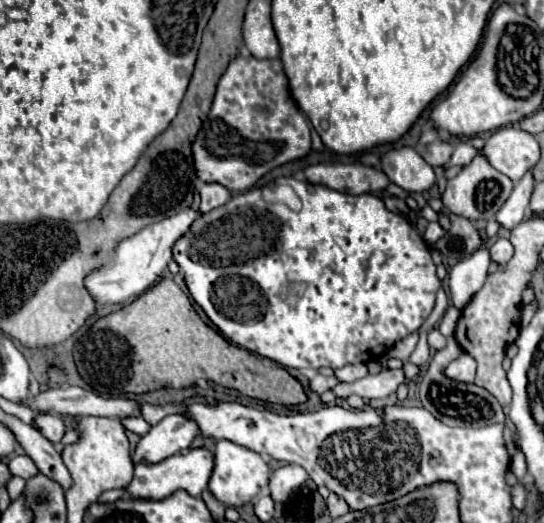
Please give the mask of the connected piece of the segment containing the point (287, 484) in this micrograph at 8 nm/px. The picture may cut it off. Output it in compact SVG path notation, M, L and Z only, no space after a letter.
M283 465L277 471L273 471L269 481L269 493L275 501L287 501L291 491L301 487L307 481L305 469L299 465Z

